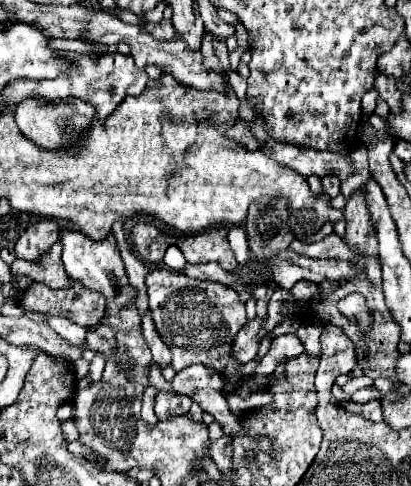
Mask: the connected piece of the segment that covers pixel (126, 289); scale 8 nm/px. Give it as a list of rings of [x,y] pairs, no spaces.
[[[61,231],[61,245],[63,245],[63,265],[69,277],[77,279],[79,283],[85,283],[91,291],[97,291],[105,295],[105,315],[117,315],[123,307],[137,301],[137,289],[131,287],[127,279],[127,271],[123,265],[123,259],[119,255],[119,249],[115,245],[113,237],[107,237],[103,241],[93,241],[81,231]]]

